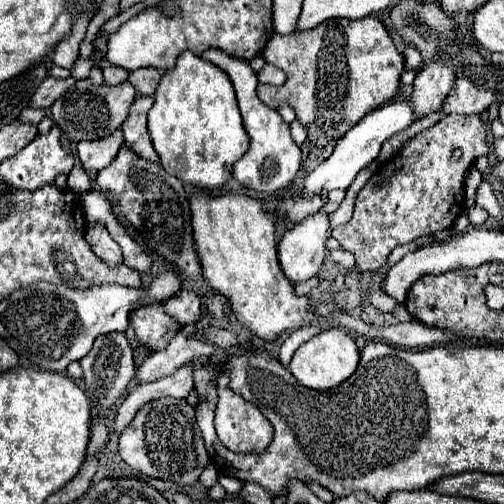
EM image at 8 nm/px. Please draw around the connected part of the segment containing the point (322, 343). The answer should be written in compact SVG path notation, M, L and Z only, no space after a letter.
M327 329L323 333L319 333L317 337L309 339L307 343L303 343L291 363L287 365L287 369L293 373L293 377L311 389L333 389L339 383L343 383L347 377L351 377L351 373L355 373L359 363L359 351L357 345L353 341L353 337L349 335L349 331L345 329Z

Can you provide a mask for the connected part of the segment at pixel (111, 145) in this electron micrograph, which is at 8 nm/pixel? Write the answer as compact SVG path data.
M119 129L111 137L99 141L79 141L77 155L85 171L101 171L113 163L121 145L123 145L123 133Z

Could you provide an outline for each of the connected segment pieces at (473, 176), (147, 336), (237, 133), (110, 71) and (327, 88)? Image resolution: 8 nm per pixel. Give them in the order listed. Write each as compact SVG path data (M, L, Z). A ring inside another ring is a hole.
M471 167L469 173L467 173L467 177L465 177L465 199L467 199L469 207L475 203L475 189L479 187L481 179L483 179L481 173L475 167Z
M153 303L133 309L131 325L135 327L137 339L155 351L165 349L171 337L175 337L175 333L179 333L181 329L181 325L165 313L163 303Z
M183 51L177 65L163 73L153 99L149 133L163 169L203 189L223 187L233 163L249 149L249 137L241 125L235 89L227 73L193 51Z
M107 65L105 69L103 69L103 77L105 77L105 85L121 85L121 83L125 83L127 81L127 77L129 77L129 73L125 71L125 69L119 69L119 67L115 67L115 65Z
M375 15L355 21L331 19L327 23L327 27L317 27L307 33L275 33L263 57L267 63L279 67L287 75L287 81L281 87L259 85L257 89L259 99L273 109L289 103L297 119L307 125L309 141L319 147L343 137L363 115L387 103L399 91L399 77L403 71L403 55Z

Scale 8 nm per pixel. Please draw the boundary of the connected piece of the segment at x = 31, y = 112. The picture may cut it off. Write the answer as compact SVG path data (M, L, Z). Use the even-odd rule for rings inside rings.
M25 107L25 109L23 109L23 113L19 115L19 119L21 119L23 123L33 123L33 125L37 125L43 117L45 117L45 111L39 111L39 109L29 109L29 107Z

